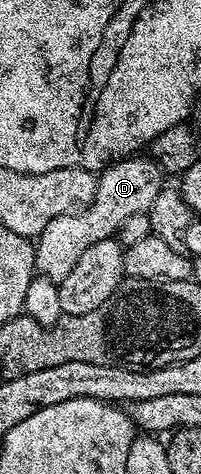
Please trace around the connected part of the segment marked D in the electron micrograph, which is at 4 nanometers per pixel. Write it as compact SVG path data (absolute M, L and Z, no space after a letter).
M136 154L130 158L117 160L108 168L98 173L95 181L95 193L89 204L78 210L72 210L53 218L49 226L37 237L35 244L36 273L48 276L56 282L64 280L77 266L77 258L102 240L112 239L118 233L125 218L133 218L133 214L147 212L153 206L153 198L165 187L165 173L154 159Z

